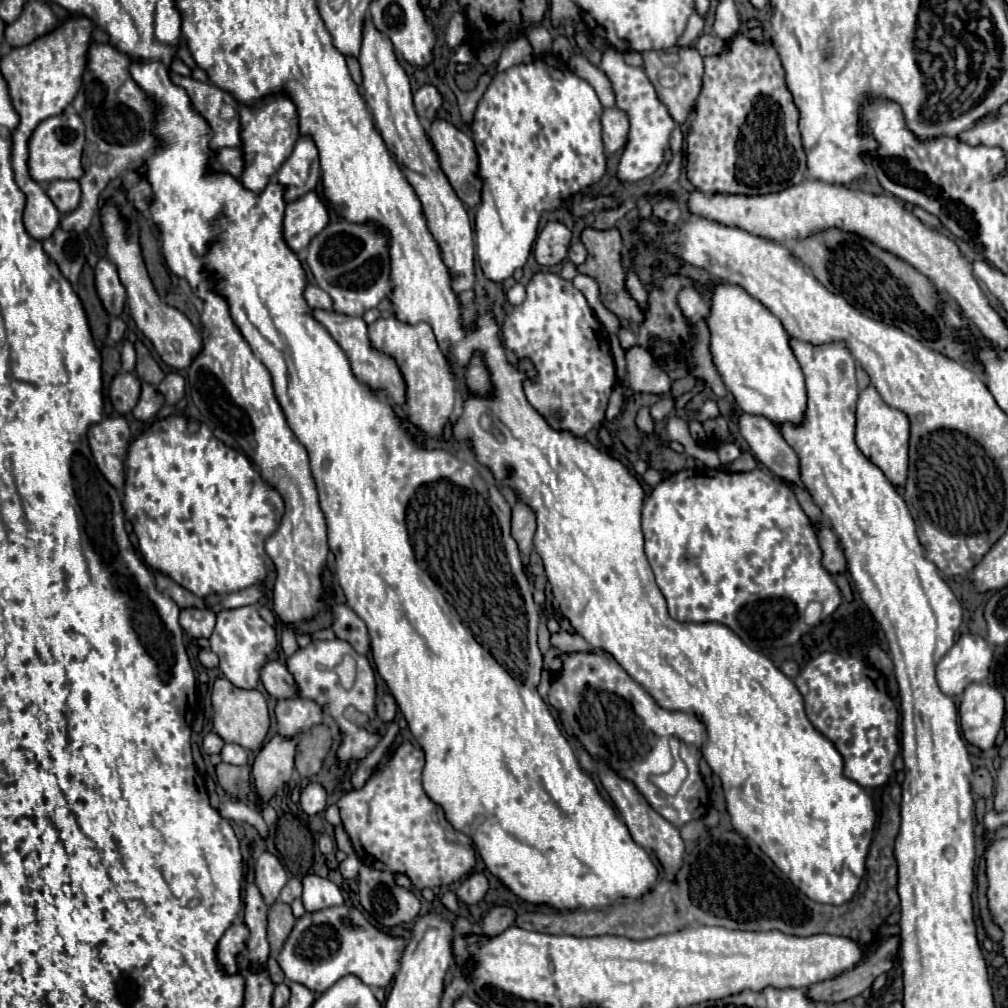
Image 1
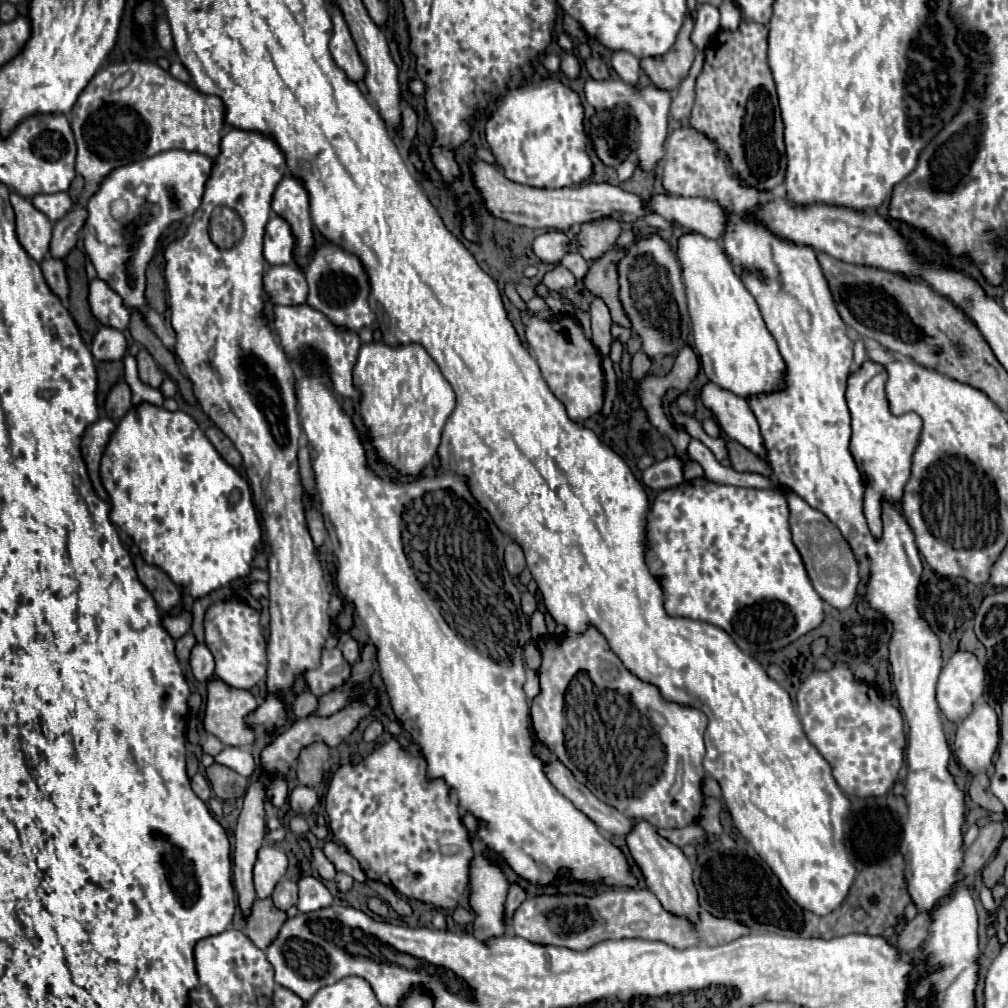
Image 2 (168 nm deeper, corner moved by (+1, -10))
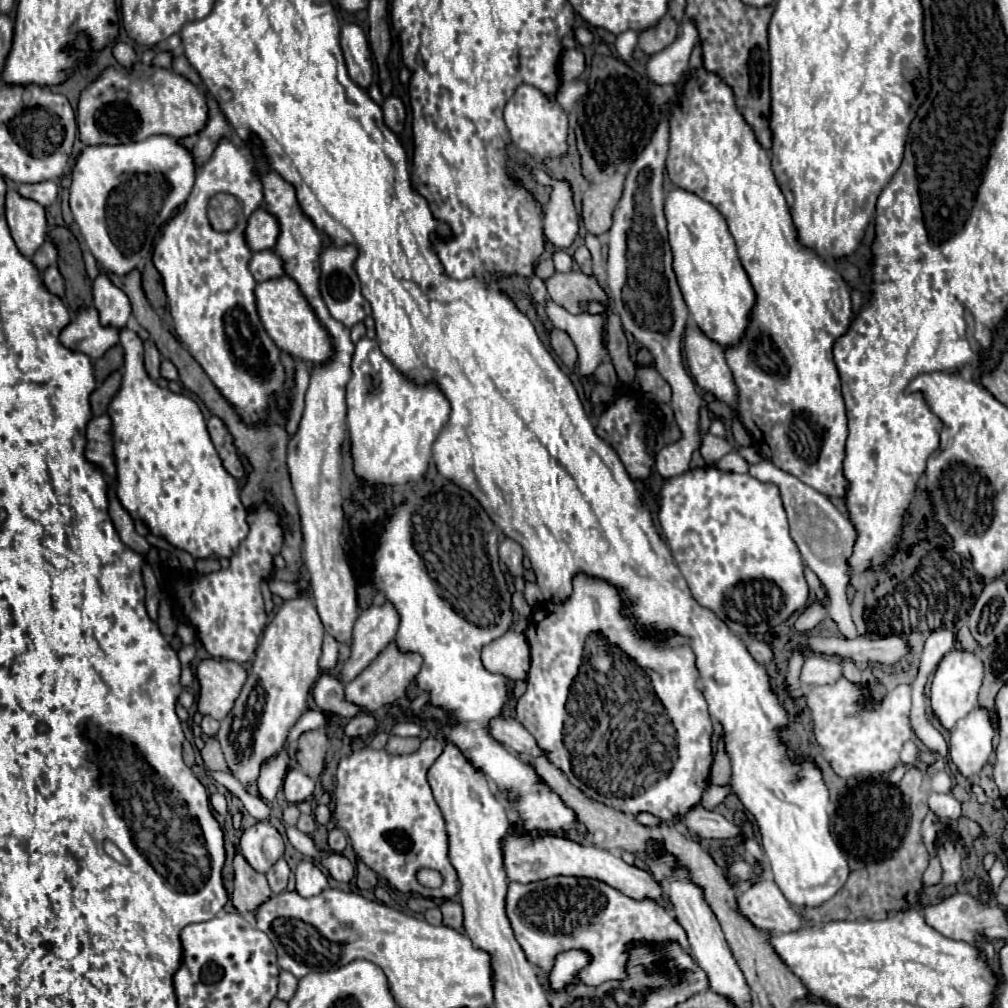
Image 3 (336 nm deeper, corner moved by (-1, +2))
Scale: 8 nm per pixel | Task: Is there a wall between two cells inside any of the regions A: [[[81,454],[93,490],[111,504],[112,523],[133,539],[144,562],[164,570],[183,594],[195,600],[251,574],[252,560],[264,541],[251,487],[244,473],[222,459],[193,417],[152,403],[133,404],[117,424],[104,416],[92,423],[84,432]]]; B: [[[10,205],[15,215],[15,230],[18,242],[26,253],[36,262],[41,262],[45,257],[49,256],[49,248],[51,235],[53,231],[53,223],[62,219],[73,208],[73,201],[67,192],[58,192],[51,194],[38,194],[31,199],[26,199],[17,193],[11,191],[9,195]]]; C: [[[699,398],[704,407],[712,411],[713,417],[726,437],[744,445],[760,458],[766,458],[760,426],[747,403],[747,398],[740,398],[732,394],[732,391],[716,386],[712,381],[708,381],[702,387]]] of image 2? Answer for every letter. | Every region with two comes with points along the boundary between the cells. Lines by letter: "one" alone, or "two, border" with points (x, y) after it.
A: two, border (116, 424), (103, 448), (98, 465), (99, 477), (110, 501)
B: two, border (31, 199), (30, 201), (52, 224)
C: one

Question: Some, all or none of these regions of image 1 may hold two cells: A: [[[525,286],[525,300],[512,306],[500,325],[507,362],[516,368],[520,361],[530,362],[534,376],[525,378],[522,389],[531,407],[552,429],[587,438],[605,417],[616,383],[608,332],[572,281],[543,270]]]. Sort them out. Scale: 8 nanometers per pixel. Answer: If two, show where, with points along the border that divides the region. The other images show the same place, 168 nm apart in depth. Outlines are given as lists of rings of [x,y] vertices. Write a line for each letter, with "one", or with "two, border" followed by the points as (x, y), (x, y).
A: one

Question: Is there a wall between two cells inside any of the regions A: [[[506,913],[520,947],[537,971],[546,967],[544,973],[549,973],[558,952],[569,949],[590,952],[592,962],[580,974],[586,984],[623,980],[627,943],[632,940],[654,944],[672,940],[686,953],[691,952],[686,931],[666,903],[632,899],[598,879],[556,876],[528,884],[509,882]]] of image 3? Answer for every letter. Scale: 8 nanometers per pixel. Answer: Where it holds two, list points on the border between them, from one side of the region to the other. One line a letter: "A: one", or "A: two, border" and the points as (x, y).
A: one

